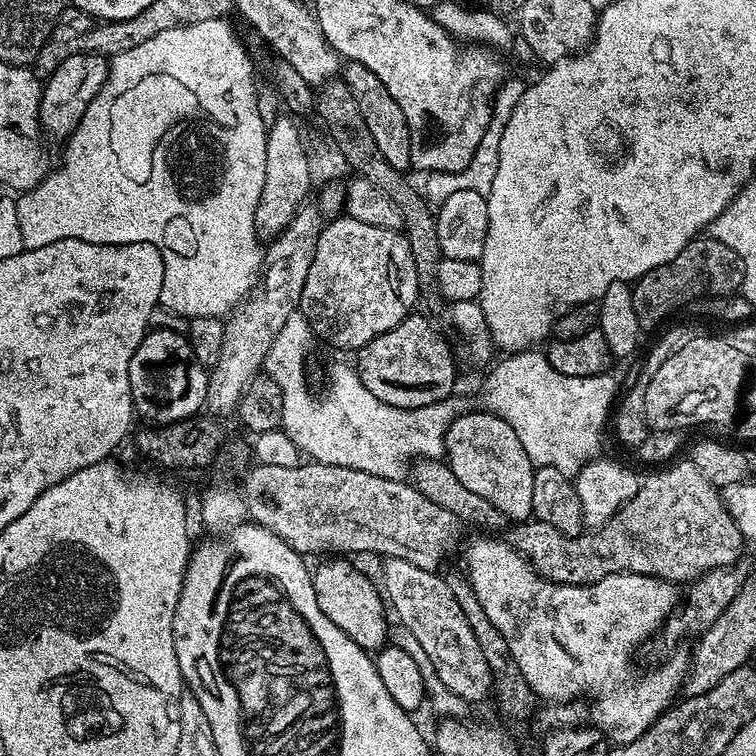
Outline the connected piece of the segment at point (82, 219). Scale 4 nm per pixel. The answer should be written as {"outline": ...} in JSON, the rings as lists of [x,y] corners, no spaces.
{"outline":[[[227,19],[211,20],[210,22],[194,22],[190,26],[182,26],[174,30],[162,30],[158,34],[154,34],[154,38],[134,46],[134,50],[126,50],[122,54],[111,57],[108,65],[108,77],[106,82],[98,90],[98,94],[94,98],[94,102],[90,102],[90,106],[86,106],[86,114],[82,114],[82,118],[78,122],[78,126],[73,130],[72,135],[67,137],[64,148],[64,161],[60,164],[60,169],[49,171],[48,177],[44,179],[36,188],[31,188],[29,192],[19,193],[15,197],[18,225],[22,232],[22,242],[25,248],[37,248],[38,246],[50,246],[50,242],[58,242],[66,238],[78,238],[82,242],[94,242],[95,244],[153,244],[155,248],[162,254],[162,262],[164,263],[164,277],[162,278],[162,294],[160,295],[160,304],[167,308],[169,312],[175,312],[176,315],[185,318],[194,316],[218,316],[227,317],[236,305],[244,301],[245,296],[256,287],[258,277],[262,271],[262,240],[256,235],[256,211],[258,210],[258,202],[262,198],[262,186],[266,182],[266,138],[268,137],[268,128],[266,120],[264,124],[264,116],[260,113],[260,100],[256,97],[256,72],[252,69],[252,60],[248,57],[248,52],[244,49],[242,41],[236,37],[234,29],[228,25]]]}

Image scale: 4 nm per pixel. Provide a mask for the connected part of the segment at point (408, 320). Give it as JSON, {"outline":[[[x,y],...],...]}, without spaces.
{"outline":[[[408,315],[398,326],[386,330],[386,334],[378,334],[366,346],[362,346],[355,353],[354,367],[362,378],[362,386],[374,394],[382,402],[399,408],[421,408],[430,406],[434,402],[444,400],[457,391],[456,388],[456,360],[450,349],[444,345],[444,340],[432,329],[432,324],[424,316]]]}

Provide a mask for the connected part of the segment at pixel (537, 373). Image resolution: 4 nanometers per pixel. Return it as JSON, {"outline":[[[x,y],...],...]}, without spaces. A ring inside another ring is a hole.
{"outline":[[[540,350],[513,352],[501,364],[491,365],[492,373],[484,380],[484,404],[487,411],[505,419],[525,447],[526,454],[534,465],[541,468],[553,468],[569,478],[581,472],[585,464],[597,455],[600,448],[600,435],[604,432],[604,423],[609,423],[610,413],[617,399],[616,384],[611,375],[567,376],[558,374],[550,366],[547,355]]]}

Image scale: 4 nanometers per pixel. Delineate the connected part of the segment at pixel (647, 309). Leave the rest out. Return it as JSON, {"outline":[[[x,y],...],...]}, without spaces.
{"outline":[[[699,236],[664,266],[655,267],[631,285],[634,311],[641,329],[648,330],[695,298],[729,297],[743,286],[743,260],[726,244],[711,236]]]}

